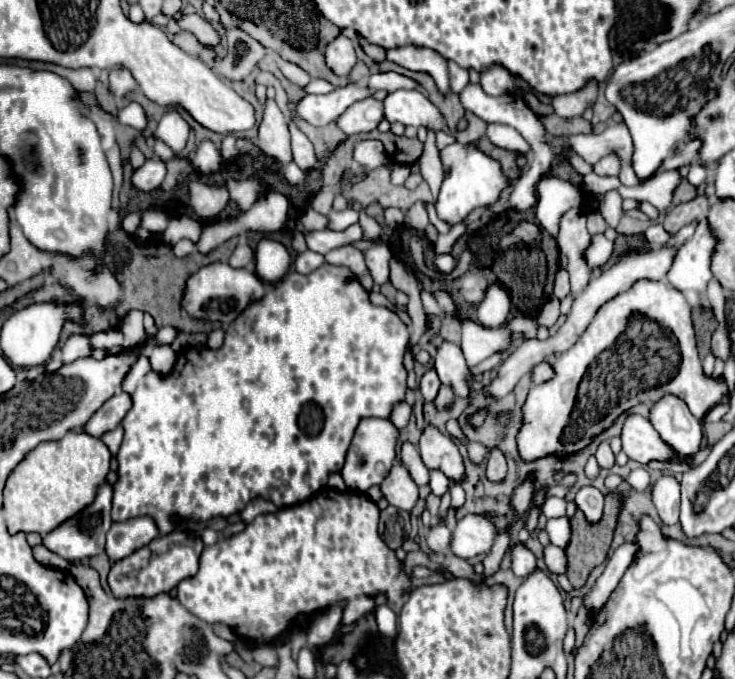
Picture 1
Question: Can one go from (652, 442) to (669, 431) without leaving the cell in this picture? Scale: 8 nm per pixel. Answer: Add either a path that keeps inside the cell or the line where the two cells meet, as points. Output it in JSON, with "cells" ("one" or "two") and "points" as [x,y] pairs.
{"cells":"two","points":[[649,419],[654,429],[656,429],[660,437],[668,445],[671,445],[680,455],[692,457]]}

